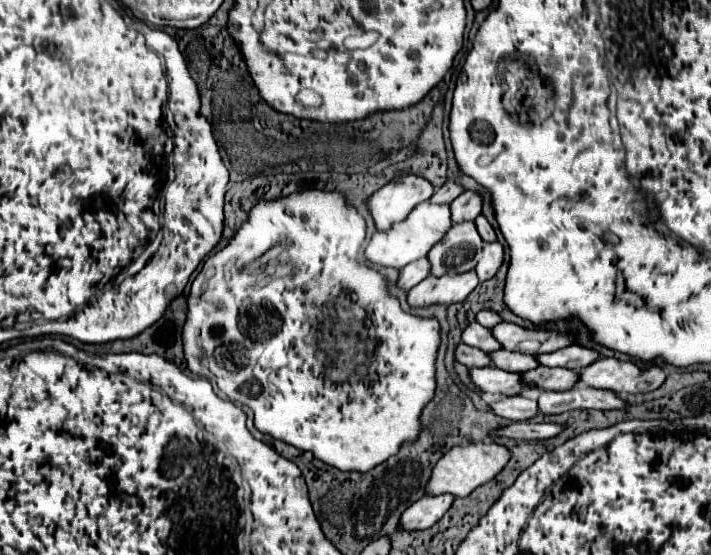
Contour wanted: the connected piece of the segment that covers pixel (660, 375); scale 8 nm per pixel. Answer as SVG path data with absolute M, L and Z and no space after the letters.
M600 358L580 372L580 384L592 388L608 388L616 394L652 392L666 380L664 370L658 364L638 366L630 360Z

